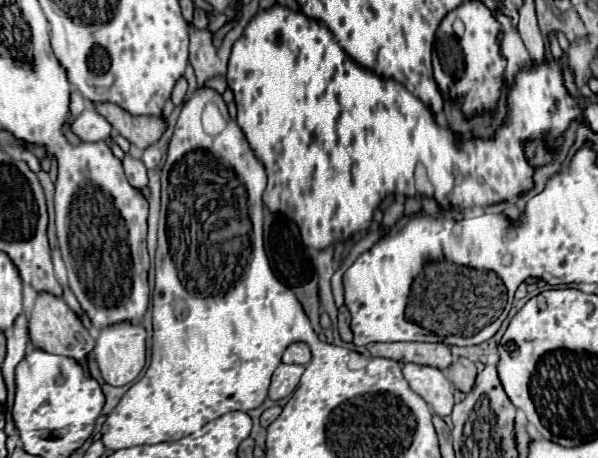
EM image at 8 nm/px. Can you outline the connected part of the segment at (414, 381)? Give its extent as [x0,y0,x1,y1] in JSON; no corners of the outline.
[402,364,454,418]

